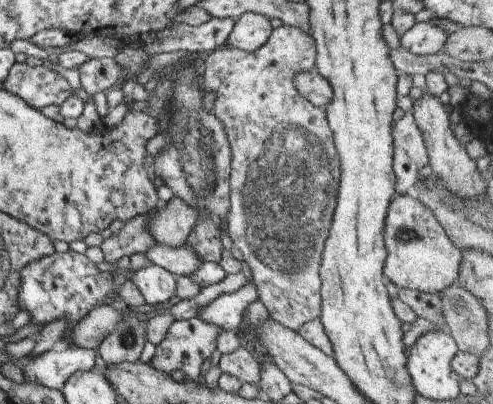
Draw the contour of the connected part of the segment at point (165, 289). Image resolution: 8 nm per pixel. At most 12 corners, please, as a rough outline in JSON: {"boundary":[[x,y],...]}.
{"boundary":[[149,265],[133,273],[149,305],[163,303],[175,293],[175,276]]}

